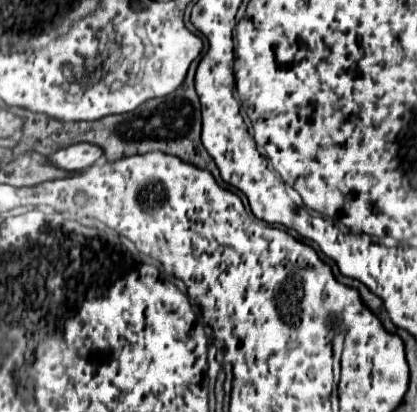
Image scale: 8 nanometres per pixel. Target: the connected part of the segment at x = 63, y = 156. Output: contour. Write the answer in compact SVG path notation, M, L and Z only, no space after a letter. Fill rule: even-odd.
M90 143L70 145L70 147L60 149L54 155L50 155L50 161L56 167L66 169L66 171L82 171L82 169L88 169L90 165L94 165L100 159L102 159L102 149L98 149L96 145L90 145Z

